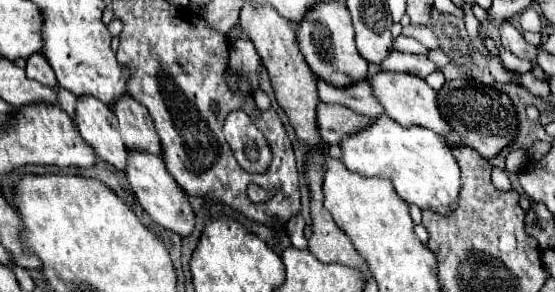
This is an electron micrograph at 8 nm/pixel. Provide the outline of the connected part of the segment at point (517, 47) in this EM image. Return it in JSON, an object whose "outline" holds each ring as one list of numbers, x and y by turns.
{"outline":[[501,22,501,26,499,26,499,36,501,36,503,48,507,48,509,52,513,52,517,58,529,60,529,62,537,62,539,48,527,44,527,42,523,40,523,36,521,36,509,22]]}

